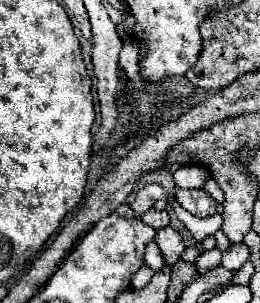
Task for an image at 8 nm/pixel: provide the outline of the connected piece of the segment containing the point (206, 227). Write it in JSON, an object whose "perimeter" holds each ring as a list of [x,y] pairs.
{"perimeter":[[[173,204],[173,214],[187,226],[187,230],[193,236],[193,240],[199,242],[199,244],[207,236],[215,234],[221,228],[221,222],[223,222],[223,216],[221,214],[215,214],[215,216],[209,216],[209,218],[197,218],[197,216],[189,214],[187,210],[183,210],[179,204]]]}

